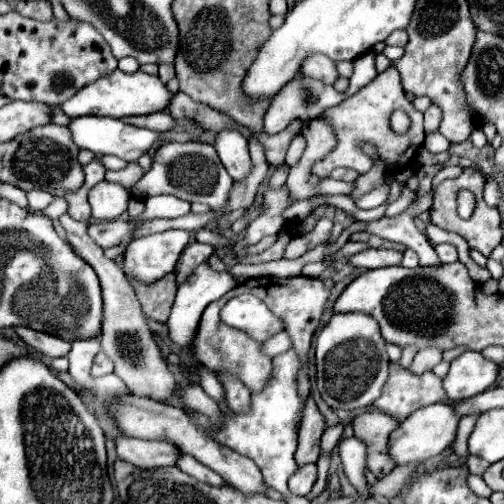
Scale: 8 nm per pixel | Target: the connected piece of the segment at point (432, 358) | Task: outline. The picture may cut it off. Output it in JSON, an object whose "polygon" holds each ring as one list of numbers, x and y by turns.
{"polygon":[[424,348,424,350,420,350,414,356,414,360,412,360,412,364,410,364,408,370,412,374,422,374,422,372,432,370,440,360,442,360,442,352,440,350,436,350,436,348]]}

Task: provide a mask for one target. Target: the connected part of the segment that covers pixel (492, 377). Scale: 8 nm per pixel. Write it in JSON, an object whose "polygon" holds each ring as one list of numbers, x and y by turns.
{"polygon":[[464,352,450,364,450,372,444,378,444,390,452,402,472,398,496,384,500,366,480,352]]}

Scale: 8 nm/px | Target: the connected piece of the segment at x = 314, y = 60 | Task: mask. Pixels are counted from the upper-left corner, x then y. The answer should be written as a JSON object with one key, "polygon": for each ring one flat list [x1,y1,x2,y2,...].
{"polygon":[[312,54,308,56,308,60,302,66,302,72,306,76,312,76,316,80,322,80,324,84,334,84,338,80,338,72,336,72,336,64,322,56,322,54]]}

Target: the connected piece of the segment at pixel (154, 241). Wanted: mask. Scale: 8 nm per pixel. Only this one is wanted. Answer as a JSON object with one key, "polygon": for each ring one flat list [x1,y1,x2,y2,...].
{"polygon":[[166,230,136,238,124,254,122,270,142,284,152,284,174,272,178,256,188,242,190,232,184,230]]}

